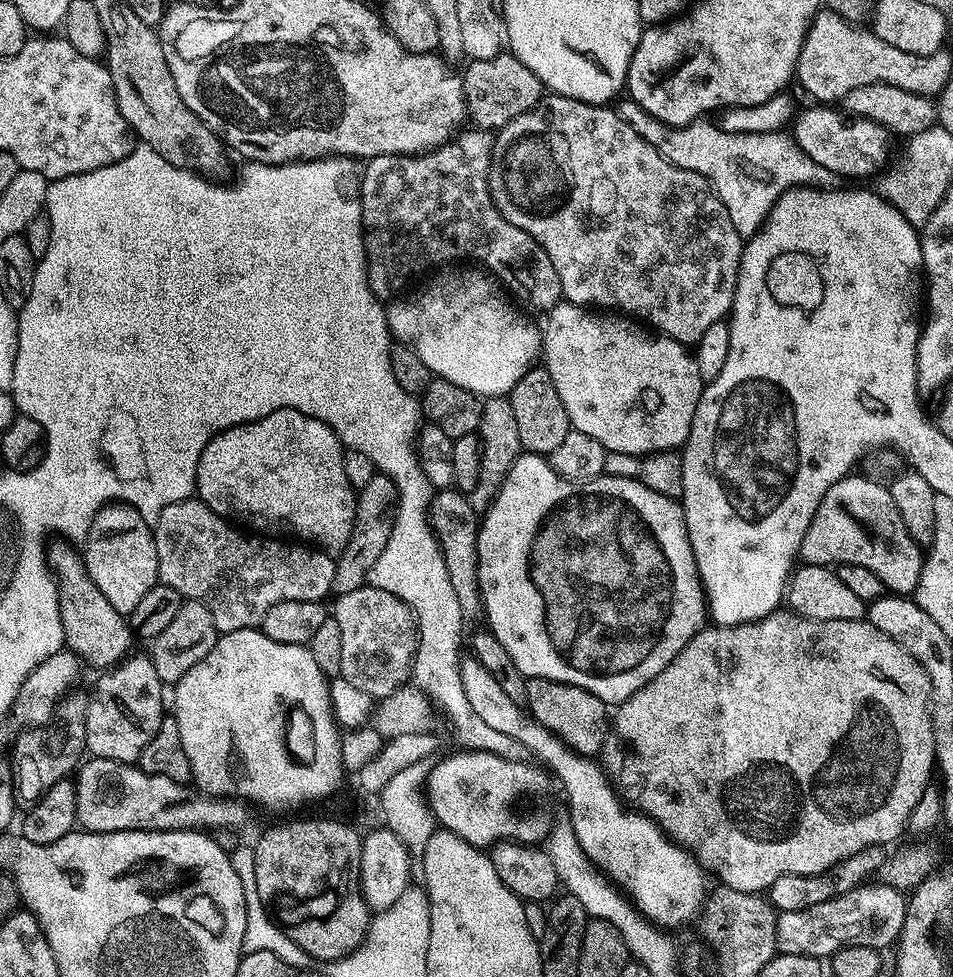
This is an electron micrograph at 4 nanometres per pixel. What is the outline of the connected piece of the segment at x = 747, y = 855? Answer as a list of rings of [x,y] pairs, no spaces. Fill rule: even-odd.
[[[791,610],[771,612],[766,618],[756,620],[753,624],[735,624],[729,628],[723,626],[701,627],[700,631],[694,634],[694,638],[690,638],[690,642],[686,642],[684,649],[672,659],[670,666],[666,666],[666,670],[662,670],[662,674],[650,678],[650,682],[646,682],[646,686],[642,686],[637,692],[630,694],[630,698],[626,698],[626,702],[619,704],[614,712],[614,732],[624,741],[628,751],[624,758],[624,768],[618,777],[618,788],[623,799],[633,809],[652,817],[659,829],[675,840],[677,844],[684,845],[685,849],[698,861],[699,867],[709,868],[720,879],[719,883],[723,887],[743,892],[763,893],[772,885],[774,878],[782,878],[782,874],[822,874],[822,870],[830,870],[830,866],[842,862],[842,858],[850,858],[850,854],[862,850],[862,846],[891,845],[891,840],[898,839],[902,834],[905,835],[910,810],[914,810],[914,802],[918,802],[918,798],[922,798],[922,790],[926,790],[930,786],[931,780],[928,779],[932,774],[934,776],[936,763],[934,726],[932,725],[932,687],[930,678],[926,674],[926,670],[922,670],[920,662],[914,659],[894,638],[882,634],[882,630],[878,630],[878,626],[874,626],[866,618],[846,622],[818,622],[805,616],[798,616]]]

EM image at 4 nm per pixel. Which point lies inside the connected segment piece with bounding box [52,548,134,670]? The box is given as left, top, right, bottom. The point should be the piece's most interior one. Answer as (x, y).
(99, 635)

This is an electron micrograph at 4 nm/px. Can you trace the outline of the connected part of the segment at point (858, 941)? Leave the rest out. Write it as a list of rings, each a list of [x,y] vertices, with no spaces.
[[[869,882],[860,888],[850,890],[850,894],[842,894],[838,898],[830,898],[830,902],[818,902],[818,906],[810,906],[810,910],[790,910],[779,913],[776,917],[776,951],[786,954],[806,954],[817,958],[831,958],[835,952],[846,946],[870,946],[887,949],[900,939],[906,896],[901,889],[891,888],[883,882]]]

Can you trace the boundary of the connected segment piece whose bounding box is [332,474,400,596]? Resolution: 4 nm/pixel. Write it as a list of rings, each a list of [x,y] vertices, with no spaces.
[[[385,474],[370,478],[370,483],[365,488],[359,489],[356,497],[356,521],[352,527],[348,545],[346,550],[342,550],[340,555],[335,557],[336,573],[332,592],[336,596],[365,587],[374,562],[378,562],[382,550],[386,550],[386,542],[390,542],[390,530],[394,530],[394,518],[399,505],[398,486]]]

